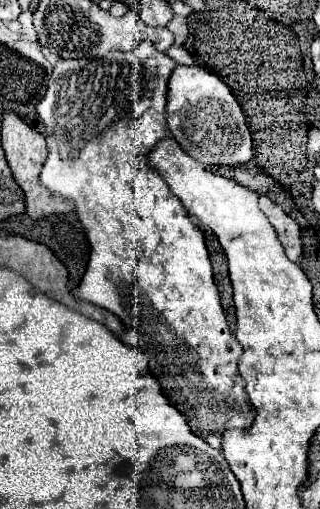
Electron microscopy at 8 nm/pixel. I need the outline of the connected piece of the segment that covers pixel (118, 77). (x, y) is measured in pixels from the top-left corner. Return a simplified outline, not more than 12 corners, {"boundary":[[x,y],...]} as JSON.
{"boundary":[[61,59],[41,183],[77,299],[213,449],[253,423],[203,233],[147,165],[175,61]]}

